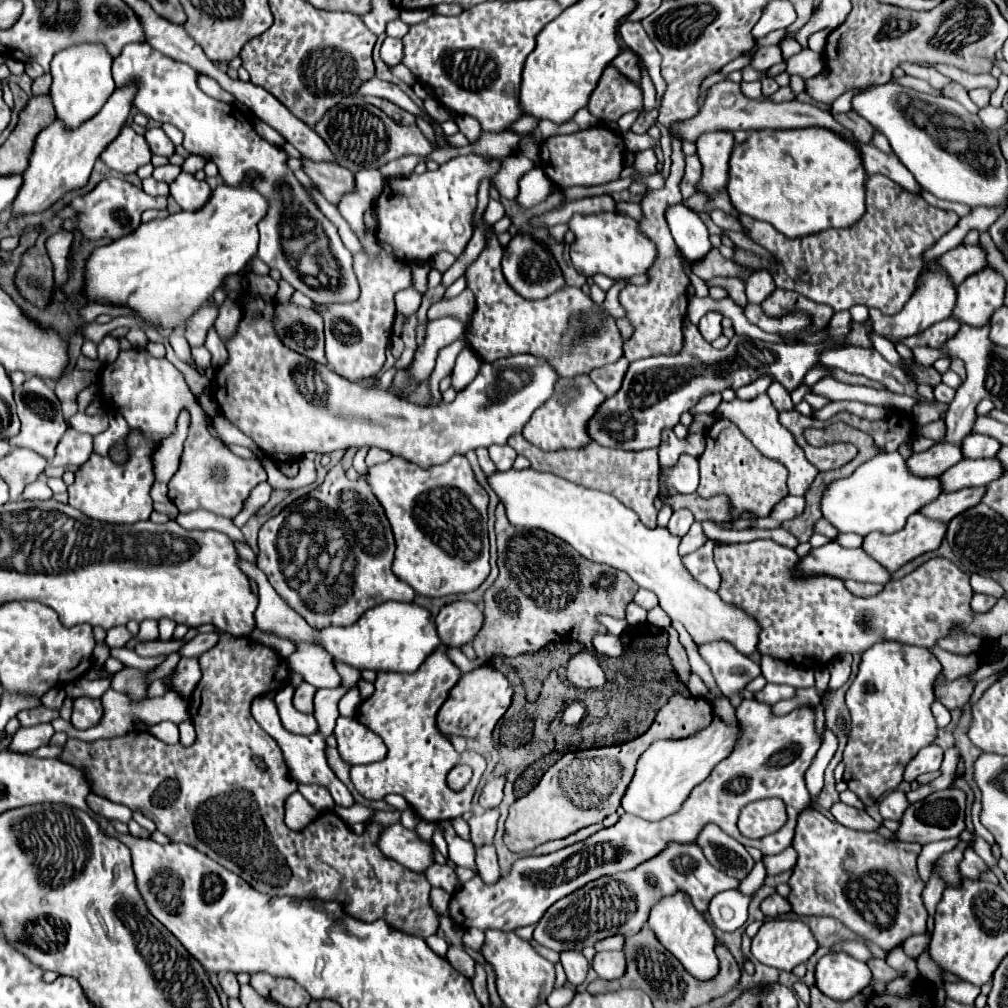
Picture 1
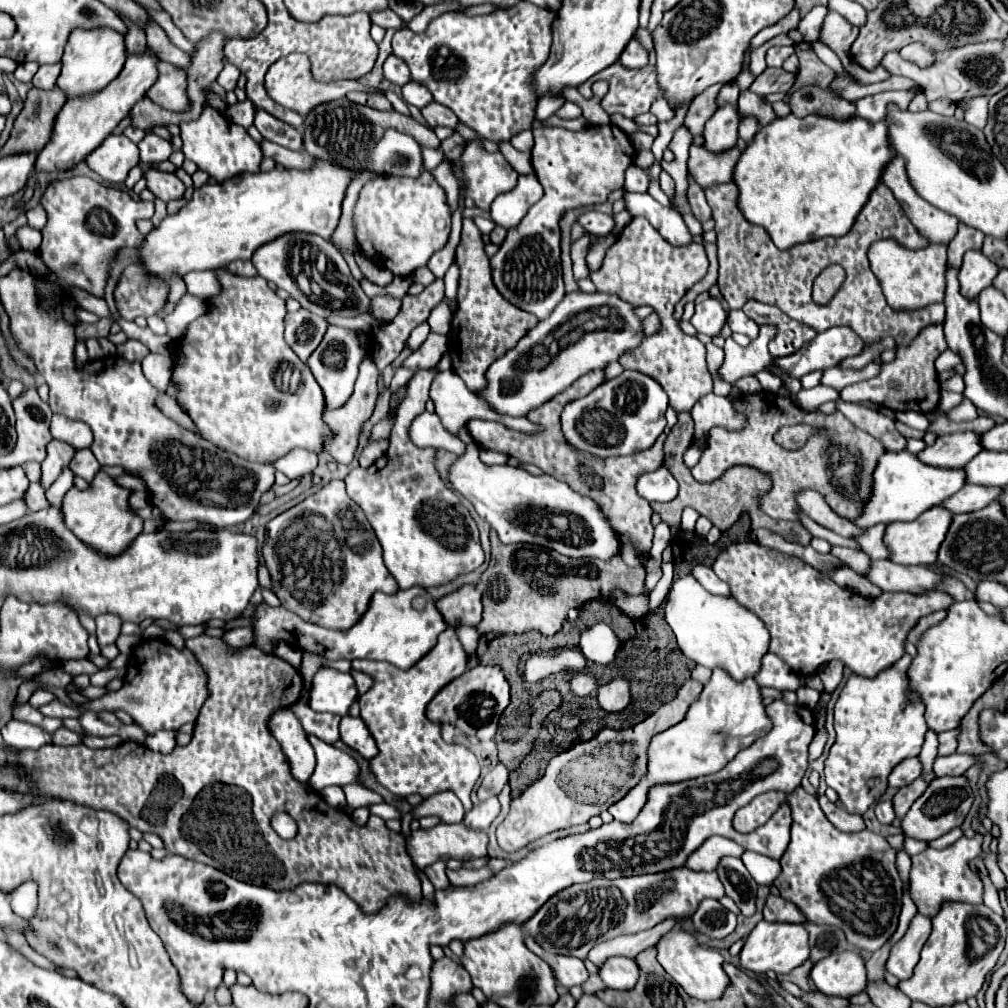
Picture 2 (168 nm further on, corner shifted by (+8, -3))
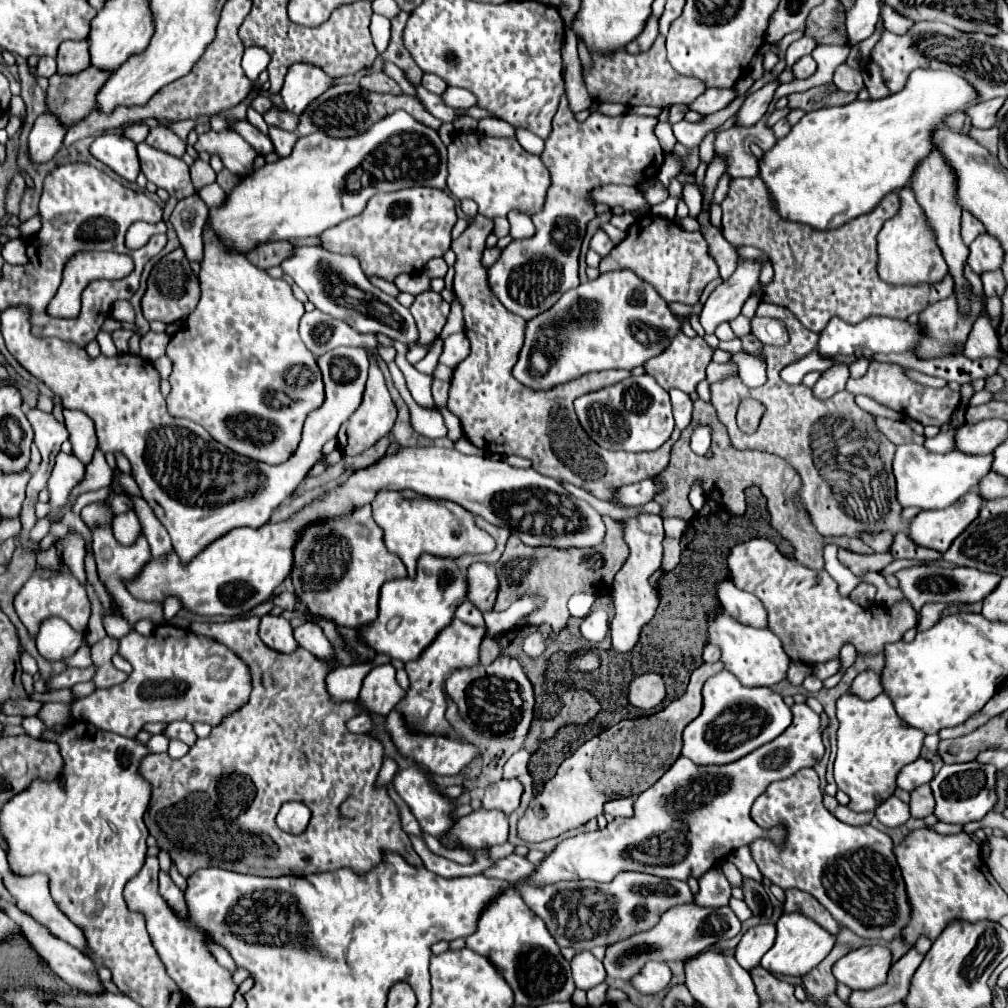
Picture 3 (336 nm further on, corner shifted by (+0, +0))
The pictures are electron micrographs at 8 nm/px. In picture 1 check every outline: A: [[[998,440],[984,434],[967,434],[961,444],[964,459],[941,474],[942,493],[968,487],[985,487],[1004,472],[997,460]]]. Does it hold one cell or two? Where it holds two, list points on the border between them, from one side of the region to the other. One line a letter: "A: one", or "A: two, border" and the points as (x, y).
A: two, border (995, 457), (979, 458), (964, 459)

